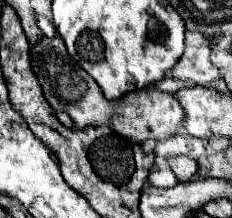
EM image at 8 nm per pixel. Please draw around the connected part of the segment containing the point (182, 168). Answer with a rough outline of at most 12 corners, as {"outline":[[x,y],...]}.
{"outline":[[168,157],[168,163],[180,181],[198,171],[190,157]]}

